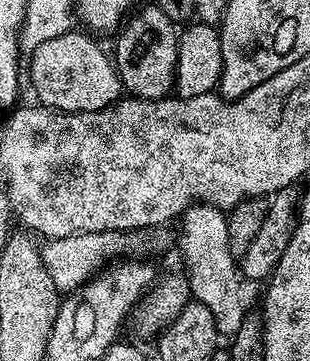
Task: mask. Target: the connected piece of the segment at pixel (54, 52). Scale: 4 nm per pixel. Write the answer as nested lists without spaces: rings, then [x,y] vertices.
[[[71,31],[32,50],[30,85],[34,88],[37,104],[47,105],[62,113],[100,111],[115,104],[123,96],[122,81],[114,67],[111,54],[93,41],[89,32]]]

